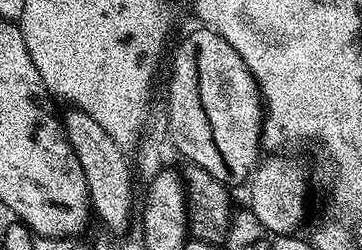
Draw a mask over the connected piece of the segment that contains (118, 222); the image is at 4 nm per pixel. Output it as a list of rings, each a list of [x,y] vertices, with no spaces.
[[[68,107],[67,113],[62,113],[63,133],[67,136],[69,146],[73,146],[73,154],[77,154],[77,162],[81,162],[81,170],[85,170],[85,182],[87,183],[87,198],[89,208],[92,213],[99,215],[99,220],[111,232],[122,234],[127,231],[131,220],[131,202],[135,196],[133,185],[133,168],[129,163],[128,153],[121,146],[117,146],[117,142],[113,142],[113,138],[109,138],[109,133],[102,128],[101,125],[93,118],[89,118],[89,114],[85,114],[85,110],[80,108]]]

